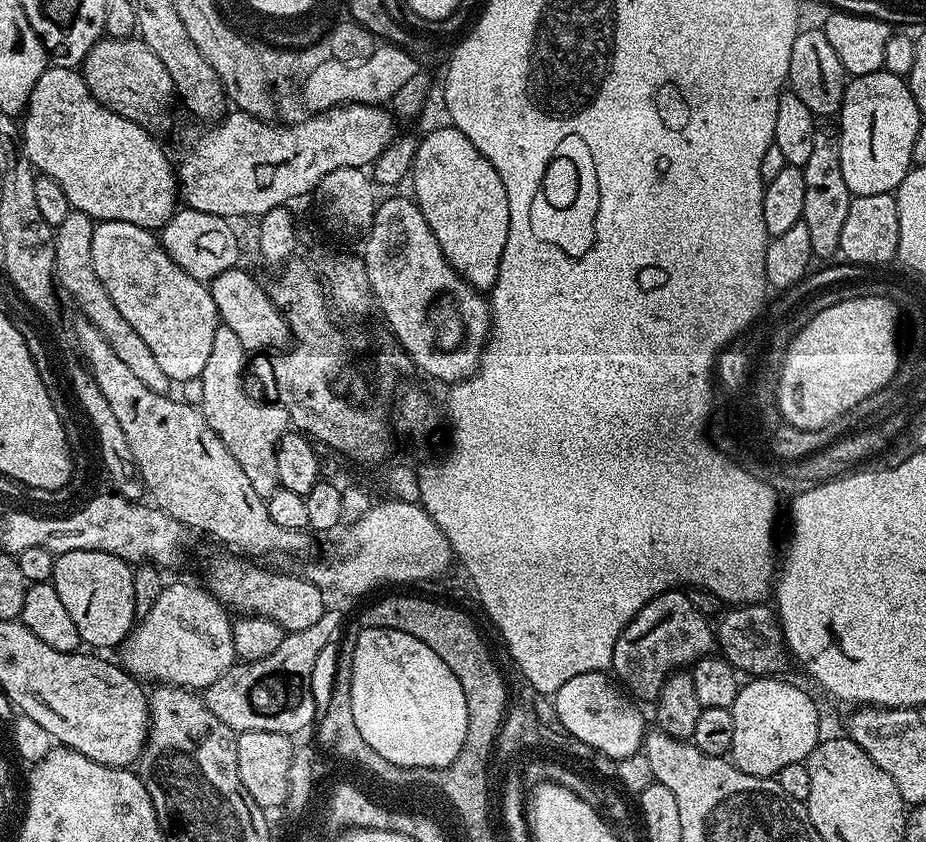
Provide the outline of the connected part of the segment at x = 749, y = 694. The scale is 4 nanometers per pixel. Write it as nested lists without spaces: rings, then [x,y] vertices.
[[[749,679],[731,706],[734,742],[730,759],[746,774],[772,778],[793,766],[803,765],[822,739],[820,712],[815,702],[798,685],[776,679]]]

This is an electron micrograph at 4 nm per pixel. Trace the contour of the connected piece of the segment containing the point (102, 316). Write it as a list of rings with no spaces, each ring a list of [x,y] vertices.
[[[70,210],[66,214],[66,218],[62,218],[62,222],[55,225],[56,278],[59,287],[63,291],[65,288],[72,295],[73,302],[80,307],[79,315],[83,319],[89,320],[100,331],[102,338],[106,338],[106,342],[110,342],[114,354],[118,354],[118,358],[122,358],[122,362],[142,382],[142,386],[155,392],[167,393],[170,381],[166,370],[162,370],[162,366],[158,366],[158,358],[154,358],[150,346],[146,346],[146,342],[142,342],[142,334],[138,334],[138,330],[134,330],[134,326],[130,326],[130,322],[126,322],[126,318],[122,318],[118,306],[114,306],[110,294],[104,289],[94,270],[90,254],[93,227],[92,217],[75,210]]]

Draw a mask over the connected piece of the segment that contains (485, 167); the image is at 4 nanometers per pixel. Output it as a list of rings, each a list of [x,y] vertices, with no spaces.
[[[445,126],[445,128],[436,128],[433,132],[426,133],[424,137],[422,135],[419,137],[410,173],[411,180],[413,192],[411,195],[414,197],[416,205],[422,210],[430,230],[434,230],[434,238],[438,238],[438,246],[442,246],[442,254],[448,259],[450,267],[459,274],[462,280],[477,290],[493,288],[498,278],[498,266],[502,262],[502,250],[506,250],[506,238],[510,230],[510,202],[506,198],[506,186],[502,186],[502,178],[498,178],[498,170],[494,170],[494,166],[480,153],[478,146],[474,146],[474,142],[470,142],[470,138],[466,138],[466,134],[462,134],[451,126]]]

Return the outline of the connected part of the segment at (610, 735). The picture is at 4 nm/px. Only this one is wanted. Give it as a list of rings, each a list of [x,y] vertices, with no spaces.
[[[604,672],[578,674],[554,693],[556,713],[562,726],[566,726],[575,740],[581,740],[585,749],[593,748],[594,751],[609,756],[612,762],[639,753],[644,746],[644,716],[631,702],[633,703],[622,691],[621,685]]]

